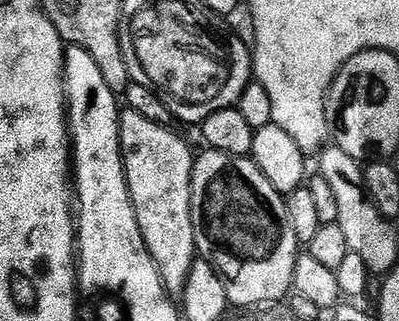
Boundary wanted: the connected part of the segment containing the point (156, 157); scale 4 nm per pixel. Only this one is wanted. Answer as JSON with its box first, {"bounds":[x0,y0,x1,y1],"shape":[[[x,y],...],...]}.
{"bounds":[121,108,197,296],"shape":[[[128,108],[122,109],[121,112],[121,155],[125,161],[125,175],[127,176],[127,184],[131,192],[131,200],[135,208],[135,216],[139,220],[139,228],[143,232],[143,240],[147,244],[150,256],[155,260],[155,264],[161,273],[161,283],[165,285],[165,289],[170,295],[177,296],[185,289],[185,281],[191,272],[197,254],[197,245],[195,244],[195,236],[193,235],[193,225],[191,224],[191,176],[193,175],[193,163],[195,161],[194,151],[189,151],[189,146],[176,134],[176,129],[168,126],[160,126],[159,124],[151,124],[151,120],[147,120],[147,116],[139,116],[139,112]]]}

